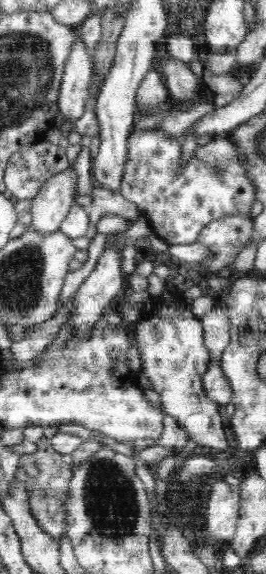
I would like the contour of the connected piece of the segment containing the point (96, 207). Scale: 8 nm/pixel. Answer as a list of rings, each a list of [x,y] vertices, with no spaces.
[[[96,186],[92,189],[92,202],[88,207],[89,228],[87,238],[97,236],[97,222],[104,215],[111,213],[124,219],[136,220],[142,214],[135,202],[127,200],[120,192]]]

